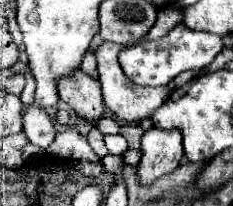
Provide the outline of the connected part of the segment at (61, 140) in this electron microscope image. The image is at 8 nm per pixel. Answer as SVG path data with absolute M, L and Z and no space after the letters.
M68 125L64 131L56 134L53 143L48 147L46 152L48 155L59 159L100 163L100 159L90 149L86 137L82 137L78 133L78 129L72 127L72 125Z

